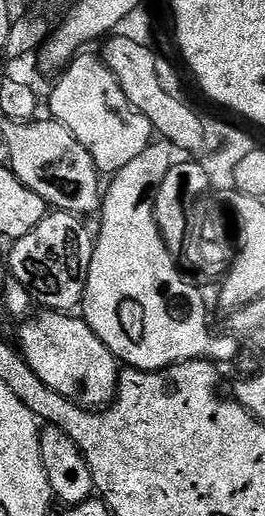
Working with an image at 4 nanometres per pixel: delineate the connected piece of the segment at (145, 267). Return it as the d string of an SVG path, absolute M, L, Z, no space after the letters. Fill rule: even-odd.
M152 143L147 149L141 151L141 155L137 155L137 159L133 159L133 163L125 163L125 167L121 167L110 178L111 186L106 186L105 192L101 197L101 214L103 218L99 221L99 237L94 238L95 254L89 263L89 279L87 286L83 292L83 300L81 302L81 316L86 321L88 327L97 335L97 339L101 339L101 343L105 343L105 347L109 347L109 351L114 355L116 361L124 366L132 369L140 369L146 373L158 373L161 369L168 369L170 365L179 365L182 361L213 361L222 363L222 361L231 361L239 353L240 342L234 336L214 337L211 329L207 326L207 305L203 302L203 297L199 294L199 289L195 285L190 285L186 281L184 270L180 269L175 256L167 249L165 239L161 235L161 231L157 227L157 219L155 218L155 193L161 187L161 183L165 179L165 175L170 171L173 158L171 158L172 150L163 143Z

